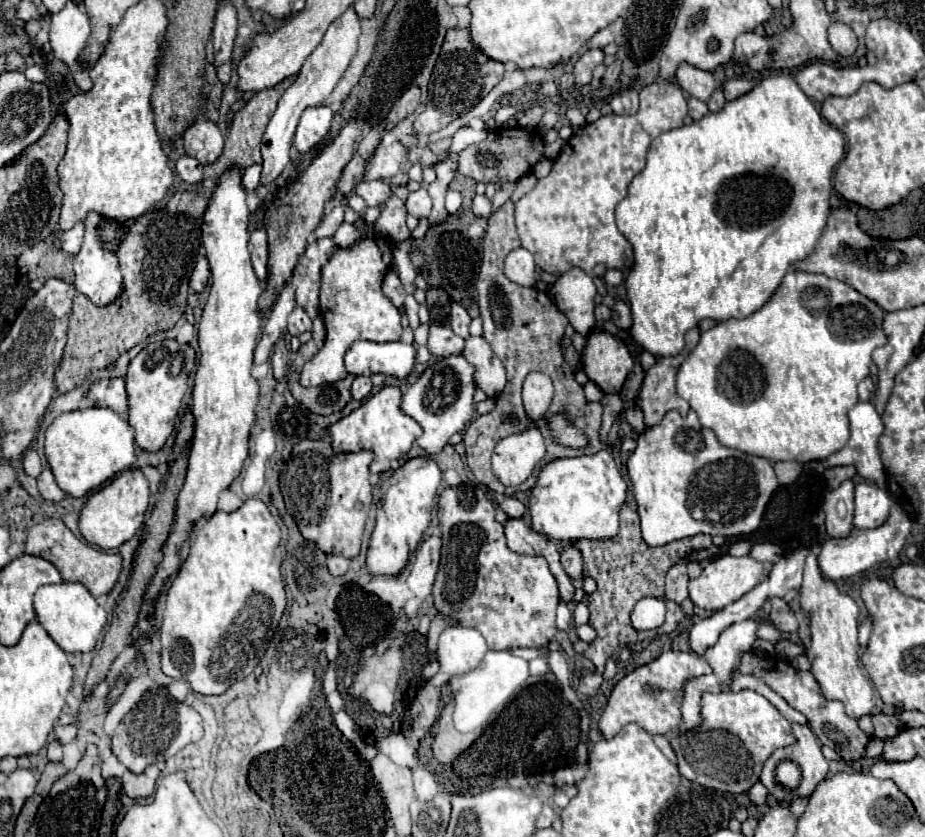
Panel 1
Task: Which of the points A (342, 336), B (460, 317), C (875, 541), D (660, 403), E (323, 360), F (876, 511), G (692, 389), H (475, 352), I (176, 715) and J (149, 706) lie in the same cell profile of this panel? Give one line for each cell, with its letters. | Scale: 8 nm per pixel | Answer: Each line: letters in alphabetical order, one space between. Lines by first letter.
A E
B
C
D
F
G
H
I J

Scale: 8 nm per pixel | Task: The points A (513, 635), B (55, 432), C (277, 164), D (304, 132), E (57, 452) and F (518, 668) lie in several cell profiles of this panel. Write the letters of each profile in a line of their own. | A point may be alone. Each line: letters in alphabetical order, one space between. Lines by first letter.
A
B E
C
D
F

